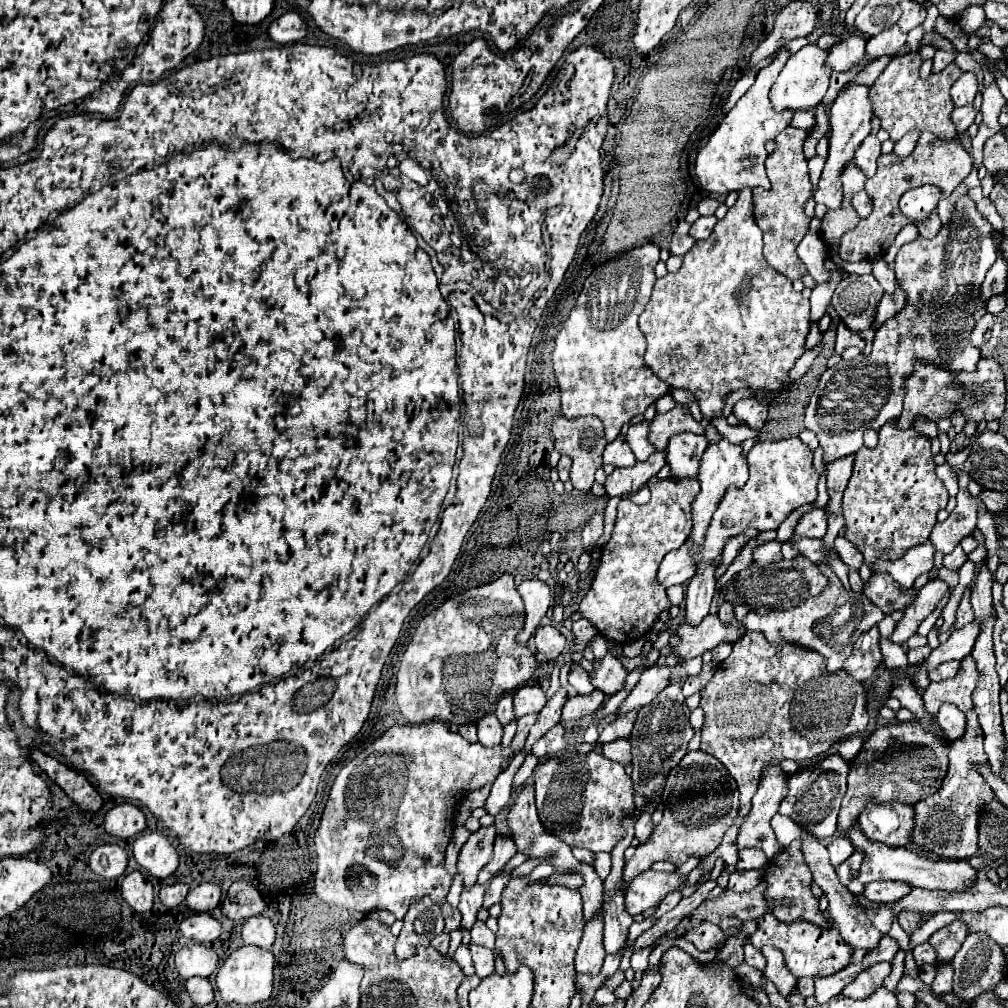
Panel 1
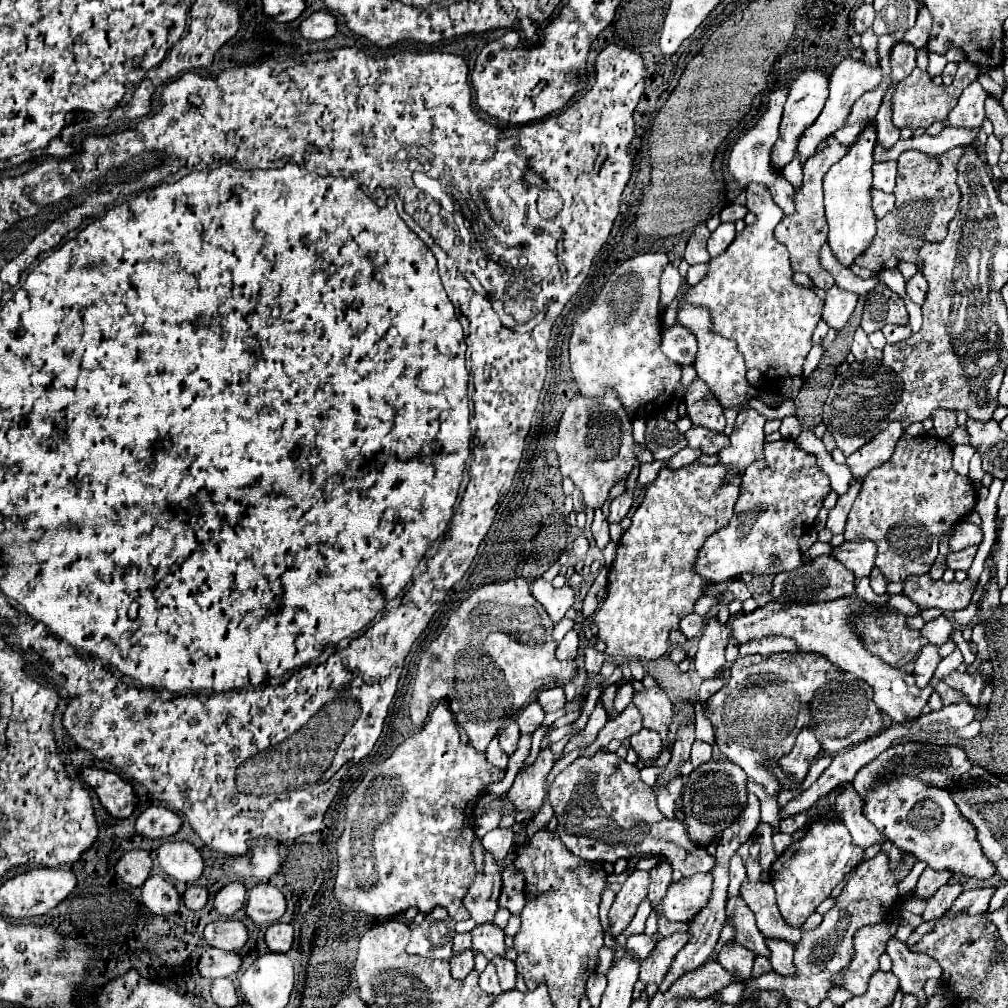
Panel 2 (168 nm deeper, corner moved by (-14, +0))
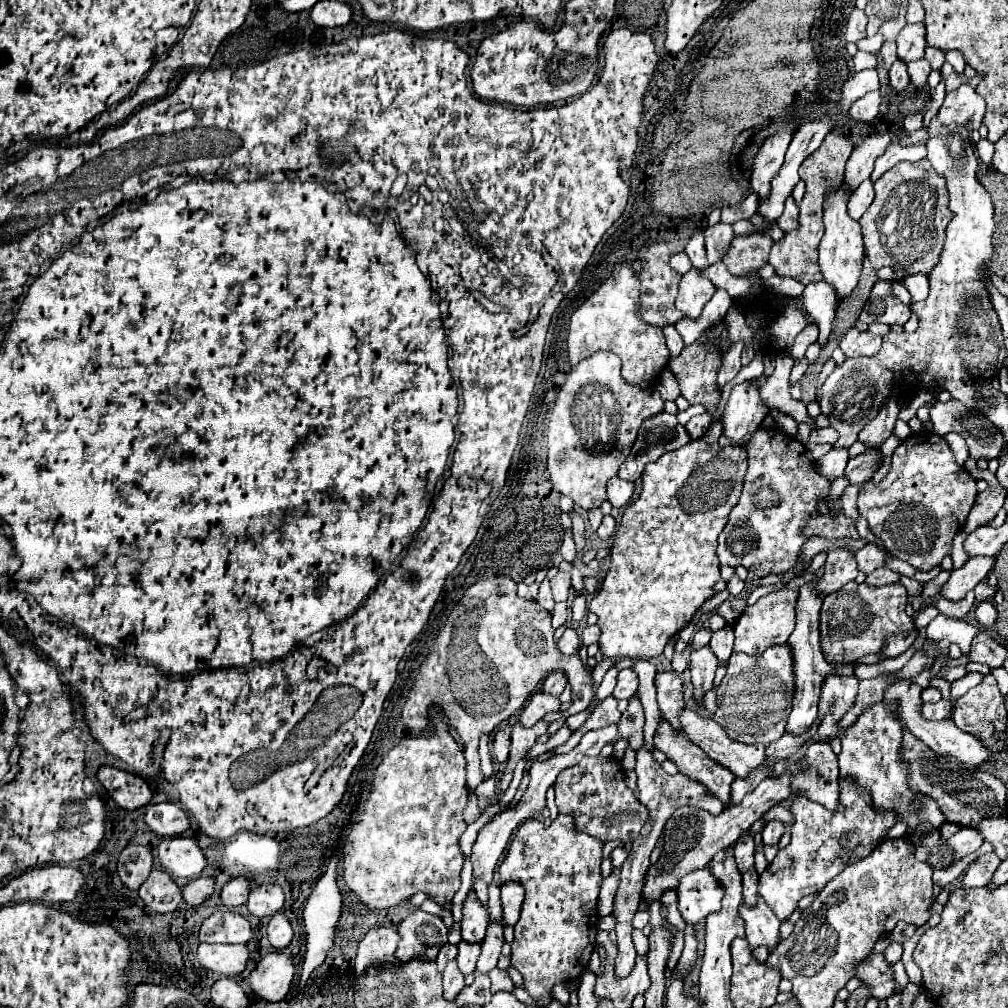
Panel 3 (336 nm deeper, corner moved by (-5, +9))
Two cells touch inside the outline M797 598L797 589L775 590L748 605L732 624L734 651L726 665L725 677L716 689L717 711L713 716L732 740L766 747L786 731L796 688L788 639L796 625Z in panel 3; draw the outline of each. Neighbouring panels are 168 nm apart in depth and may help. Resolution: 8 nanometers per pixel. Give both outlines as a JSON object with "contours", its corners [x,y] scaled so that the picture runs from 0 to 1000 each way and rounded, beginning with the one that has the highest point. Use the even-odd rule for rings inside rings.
{"contours":[[[[775,583],[769,585],[756,593],[749,599],[742,600],[733,613],[726,619],[728,626],[728,647],[739,648],[750,652],[756,649],[764,641],[782,639],[790,620],[790,596],[792,585]]],[[[782,639],[764,641],[750,652],[725,648],[719,672],[710,684],[711,705],[707,710],[722,732],[736,738],[760,741],[777,730],[790,683],[787,657]]]]}

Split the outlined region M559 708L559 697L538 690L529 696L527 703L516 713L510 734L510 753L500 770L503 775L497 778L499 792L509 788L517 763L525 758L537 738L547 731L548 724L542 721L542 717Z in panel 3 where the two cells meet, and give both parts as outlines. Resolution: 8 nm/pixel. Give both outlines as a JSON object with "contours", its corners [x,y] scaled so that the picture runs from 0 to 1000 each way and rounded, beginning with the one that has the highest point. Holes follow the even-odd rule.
{"contours":[[[[534,685],[525,690],[523,697],[512,707],[510,716],[518,718],[521,722],[527,722],[532,716],[538,715],[540,709],[551,706],[555,702],[555,691]]],[[[540,715],[532,716],[527,722],[521,722],[518,718],[509,716],[506,728],[506,747],[496,764],[499,769],[497,772],[493,772],[493,784],[495,786],[505,782],[513,757],[521,752],[526,742],[533,736],[533,732],[541,728],[543,722],[544,718]]]]}

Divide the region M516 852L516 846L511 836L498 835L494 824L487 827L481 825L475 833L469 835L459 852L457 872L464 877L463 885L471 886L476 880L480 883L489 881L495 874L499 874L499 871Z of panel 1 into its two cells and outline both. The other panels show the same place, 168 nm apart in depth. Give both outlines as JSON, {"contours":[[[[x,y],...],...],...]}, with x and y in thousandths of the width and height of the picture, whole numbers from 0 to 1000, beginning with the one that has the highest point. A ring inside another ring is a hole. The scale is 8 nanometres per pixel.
{"contours":[[[[492,819],[477,820],[465,828],[464,833],[456,842],[453,865],[460,870],[460,879],[467,879],[473,873],[474,866],[489,848],[492,833]]],[[[494,828],[490,835],[488,851],[477,861],[473,873],[476,876],[485,874],[491,867],[499,862],[504,853],[513,845],[507,829]]]]}

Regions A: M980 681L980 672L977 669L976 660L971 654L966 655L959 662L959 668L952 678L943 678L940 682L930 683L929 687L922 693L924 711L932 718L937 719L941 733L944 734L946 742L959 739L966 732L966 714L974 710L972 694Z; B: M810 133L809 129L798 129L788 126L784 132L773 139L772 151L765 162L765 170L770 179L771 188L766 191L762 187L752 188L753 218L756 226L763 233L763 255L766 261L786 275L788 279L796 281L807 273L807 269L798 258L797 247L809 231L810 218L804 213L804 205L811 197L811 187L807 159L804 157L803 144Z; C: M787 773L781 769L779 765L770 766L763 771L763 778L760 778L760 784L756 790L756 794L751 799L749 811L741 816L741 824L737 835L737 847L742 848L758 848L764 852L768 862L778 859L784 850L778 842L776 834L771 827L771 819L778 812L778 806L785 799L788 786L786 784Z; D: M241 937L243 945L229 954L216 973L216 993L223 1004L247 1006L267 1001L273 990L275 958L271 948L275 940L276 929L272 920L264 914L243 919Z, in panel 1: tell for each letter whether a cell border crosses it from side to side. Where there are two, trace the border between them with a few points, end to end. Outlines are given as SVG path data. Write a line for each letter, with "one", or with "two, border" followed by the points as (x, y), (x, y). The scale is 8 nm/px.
A: two, border (965, 714), (957, 706), (947, 702), (937, 711), (936, 718)
B: one
C: one
D: two, border (243, 944), (256, 944), (270, 950)

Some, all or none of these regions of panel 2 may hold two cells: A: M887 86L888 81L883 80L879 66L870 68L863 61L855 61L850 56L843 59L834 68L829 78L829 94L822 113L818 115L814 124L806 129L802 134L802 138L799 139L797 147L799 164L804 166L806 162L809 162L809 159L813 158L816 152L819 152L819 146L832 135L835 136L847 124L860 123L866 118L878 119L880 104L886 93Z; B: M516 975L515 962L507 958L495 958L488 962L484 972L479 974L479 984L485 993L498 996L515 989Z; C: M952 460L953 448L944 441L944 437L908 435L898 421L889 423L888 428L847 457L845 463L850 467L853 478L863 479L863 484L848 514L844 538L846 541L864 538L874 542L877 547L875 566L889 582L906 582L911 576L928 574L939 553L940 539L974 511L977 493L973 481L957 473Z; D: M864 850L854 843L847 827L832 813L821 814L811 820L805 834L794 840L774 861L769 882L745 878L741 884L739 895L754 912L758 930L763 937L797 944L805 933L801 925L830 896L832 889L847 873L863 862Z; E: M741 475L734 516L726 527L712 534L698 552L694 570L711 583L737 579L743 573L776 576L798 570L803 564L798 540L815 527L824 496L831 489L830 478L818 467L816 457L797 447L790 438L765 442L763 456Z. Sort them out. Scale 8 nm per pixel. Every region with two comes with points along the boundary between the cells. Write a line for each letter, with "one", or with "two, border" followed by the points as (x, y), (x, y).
A: two, border (882, 79), (875, 89), (864, 93), (852, 106), (848, 115), (848, 123)
B: two, border (490, 962), (495, 967), (499, 988), (503, 991)
C: two, border (904, 431), (889, 457), (882, 464), (870, 470), (863, 478)
D: two, border (769, 881), (773, 888), (775, 903), (781, 918), (788, 924), (800, 928)
E: one

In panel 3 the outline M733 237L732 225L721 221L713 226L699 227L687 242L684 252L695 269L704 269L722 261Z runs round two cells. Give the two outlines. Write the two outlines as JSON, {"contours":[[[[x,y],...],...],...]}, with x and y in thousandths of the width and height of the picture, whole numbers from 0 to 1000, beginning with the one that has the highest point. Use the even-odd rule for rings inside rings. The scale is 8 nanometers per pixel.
{"contours":[[[[713,220],[698,227],[698,244],[703,263],[716,259],[728,235],[728,226],[725,222]]],[[[696,225],[689,227],[689,231],[688,231],[688,234],[686,234],[686,237],[682,240],[679,248],[689,267],[698,267],[704,264],[700,256],[698,227]]]]}

